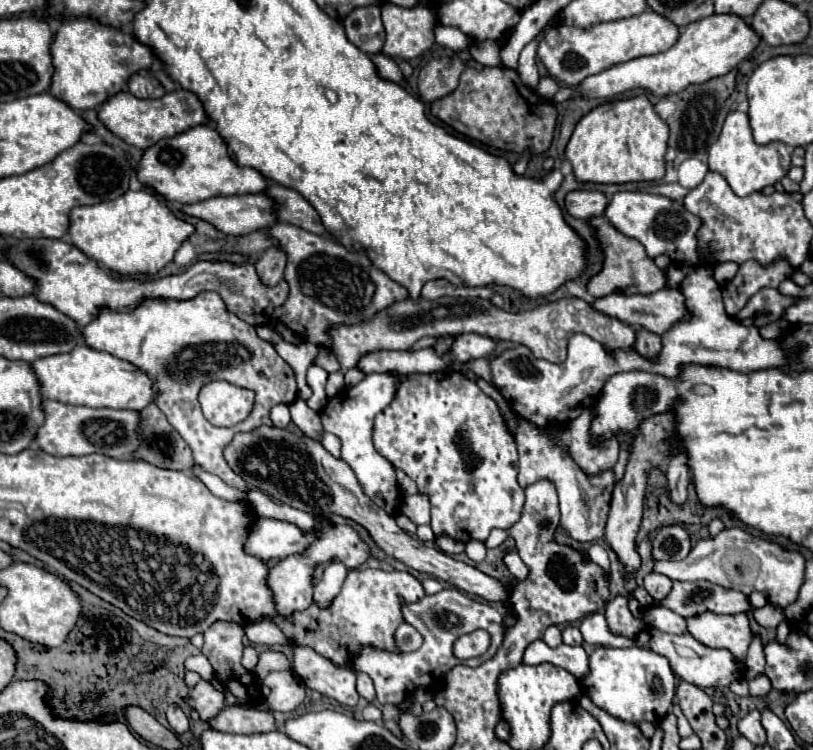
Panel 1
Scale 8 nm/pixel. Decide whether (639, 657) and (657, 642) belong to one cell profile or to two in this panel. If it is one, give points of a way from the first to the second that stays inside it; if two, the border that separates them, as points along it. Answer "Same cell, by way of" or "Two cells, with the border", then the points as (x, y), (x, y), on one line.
Two cells, with the border (635, 645), (652, 650), (652, 652), (667, 658), (672, 667), (672, 672), (677, 676), (678, 681)

